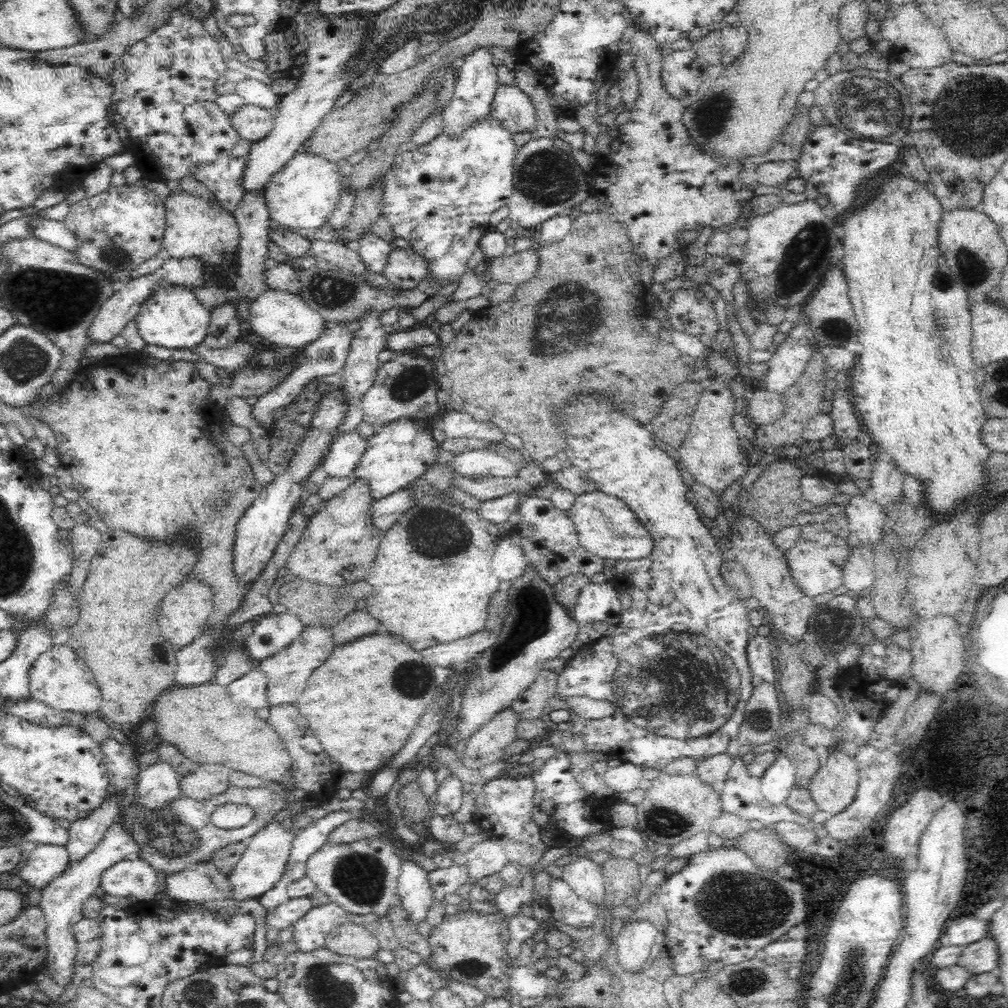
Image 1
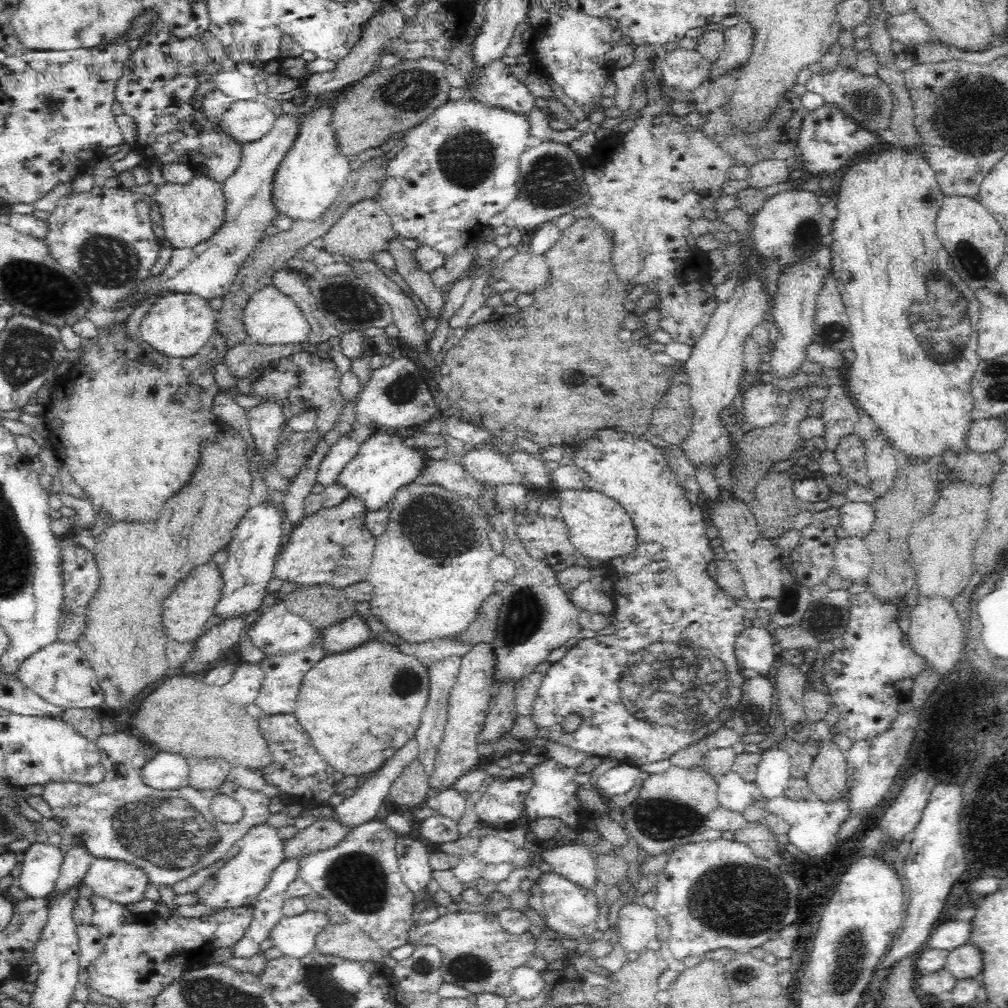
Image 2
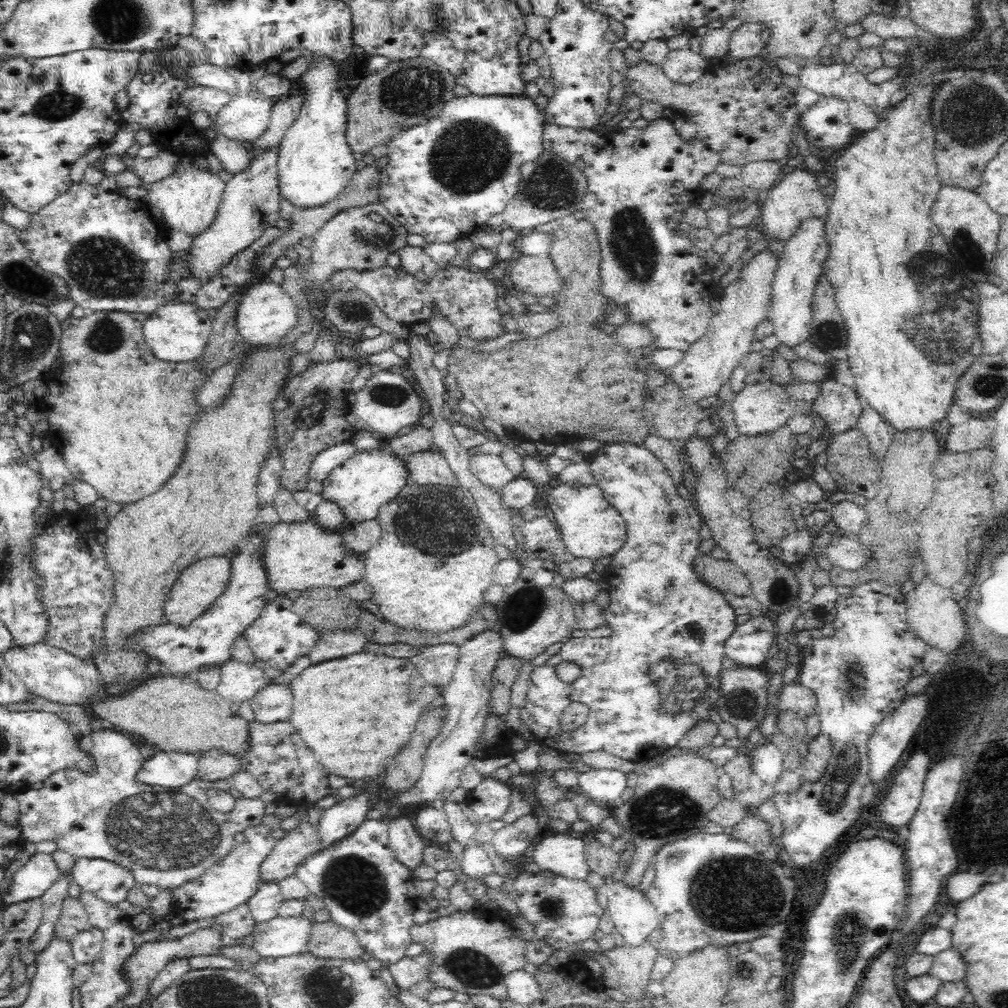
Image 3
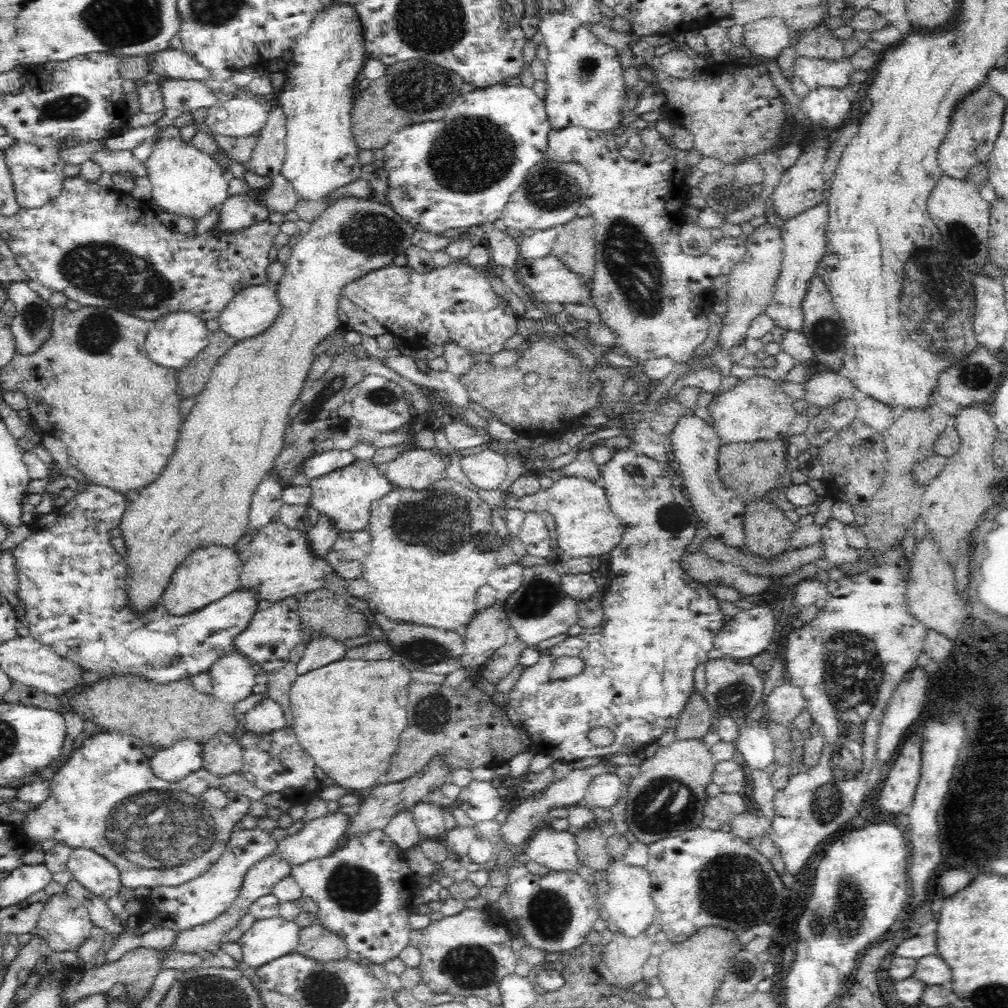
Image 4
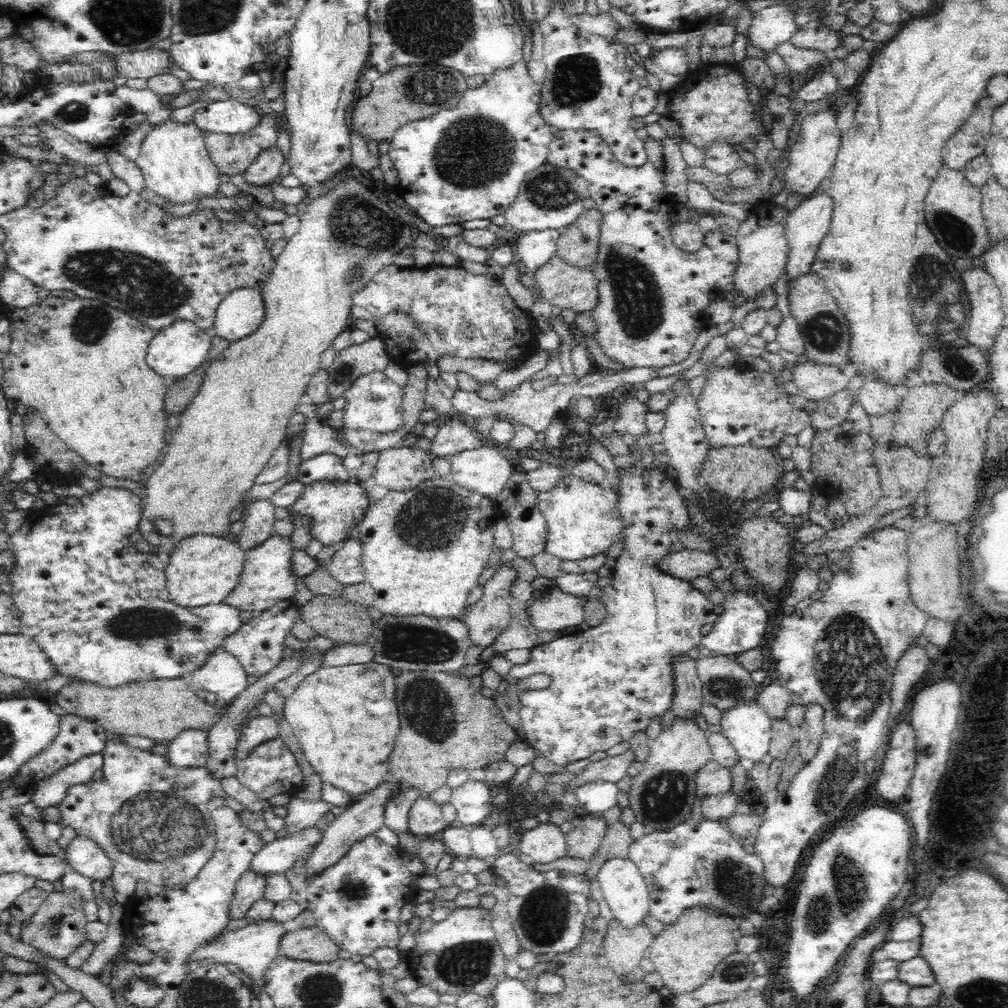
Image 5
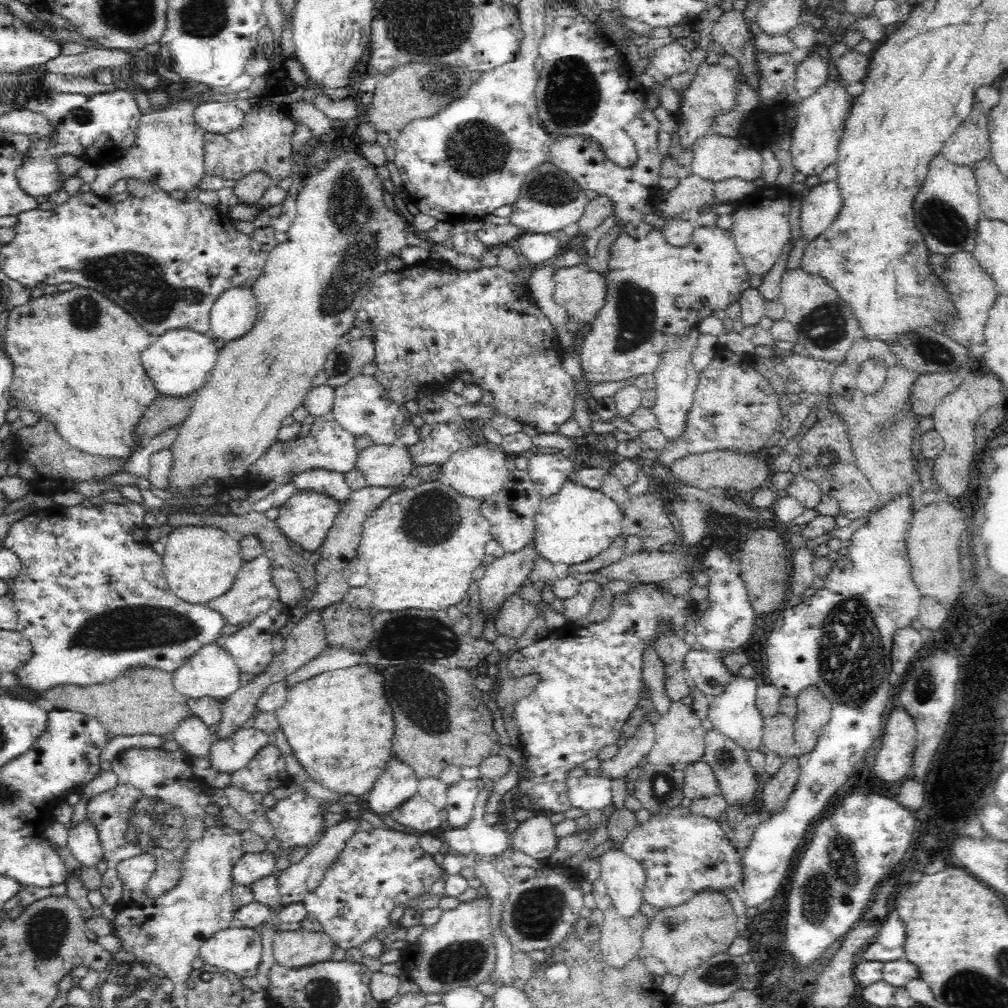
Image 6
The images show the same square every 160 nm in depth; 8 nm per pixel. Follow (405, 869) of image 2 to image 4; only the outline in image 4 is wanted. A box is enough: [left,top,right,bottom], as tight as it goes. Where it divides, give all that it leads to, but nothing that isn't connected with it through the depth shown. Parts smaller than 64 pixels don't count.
[383,810,420,854]

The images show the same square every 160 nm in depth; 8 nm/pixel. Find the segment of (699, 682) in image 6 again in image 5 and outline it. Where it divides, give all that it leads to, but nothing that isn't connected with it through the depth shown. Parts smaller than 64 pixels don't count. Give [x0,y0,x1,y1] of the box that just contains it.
[696,656,760,711]

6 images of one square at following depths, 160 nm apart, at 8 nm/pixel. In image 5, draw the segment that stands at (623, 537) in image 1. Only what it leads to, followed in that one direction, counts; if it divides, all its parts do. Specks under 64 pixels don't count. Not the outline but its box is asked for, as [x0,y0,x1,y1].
[536,473,623,562]

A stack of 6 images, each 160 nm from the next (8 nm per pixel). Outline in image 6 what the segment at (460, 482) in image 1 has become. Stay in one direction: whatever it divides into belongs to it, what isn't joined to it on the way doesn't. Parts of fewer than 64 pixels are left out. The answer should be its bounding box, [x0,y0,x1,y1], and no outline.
[356,444,415,489]

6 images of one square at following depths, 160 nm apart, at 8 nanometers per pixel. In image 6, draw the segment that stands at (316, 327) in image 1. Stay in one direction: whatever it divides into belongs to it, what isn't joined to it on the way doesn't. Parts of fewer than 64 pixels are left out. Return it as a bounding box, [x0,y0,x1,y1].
[206,287,258,342]

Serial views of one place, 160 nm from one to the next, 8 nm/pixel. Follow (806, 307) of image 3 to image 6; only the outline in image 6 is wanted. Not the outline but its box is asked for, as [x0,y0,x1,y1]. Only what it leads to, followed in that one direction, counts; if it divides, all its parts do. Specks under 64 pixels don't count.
[800,181,843,240]

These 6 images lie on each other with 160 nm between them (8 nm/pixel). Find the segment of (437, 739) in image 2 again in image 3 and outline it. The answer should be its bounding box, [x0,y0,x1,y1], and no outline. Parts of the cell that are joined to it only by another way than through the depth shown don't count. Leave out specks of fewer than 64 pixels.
[408,644,460,692]

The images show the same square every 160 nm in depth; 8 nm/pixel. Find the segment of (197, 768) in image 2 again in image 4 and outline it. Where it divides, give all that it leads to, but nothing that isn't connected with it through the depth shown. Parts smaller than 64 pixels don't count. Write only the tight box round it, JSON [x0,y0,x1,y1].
[203,730,243,777]

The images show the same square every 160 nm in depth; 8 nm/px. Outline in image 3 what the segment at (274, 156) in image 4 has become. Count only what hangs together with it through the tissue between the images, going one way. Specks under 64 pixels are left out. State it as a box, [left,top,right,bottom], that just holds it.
[253,93,304,150]

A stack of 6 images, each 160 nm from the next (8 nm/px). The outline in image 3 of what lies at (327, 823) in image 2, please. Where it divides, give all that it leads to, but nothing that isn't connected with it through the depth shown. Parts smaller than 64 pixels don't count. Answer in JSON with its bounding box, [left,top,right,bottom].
[260,820,322,885]

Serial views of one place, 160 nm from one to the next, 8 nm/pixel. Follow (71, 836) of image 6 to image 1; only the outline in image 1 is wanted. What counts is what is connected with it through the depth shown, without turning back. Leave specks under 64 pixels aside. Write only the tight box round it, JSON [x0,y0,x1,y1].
[100,858,159,905]

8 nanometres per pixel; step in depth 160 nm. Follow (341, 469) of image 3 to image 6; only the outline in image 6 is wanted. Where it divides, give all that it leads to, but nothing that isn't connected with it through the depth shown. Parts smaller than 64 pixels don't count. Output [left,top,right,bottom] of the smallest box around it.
[275,489,341,550]

